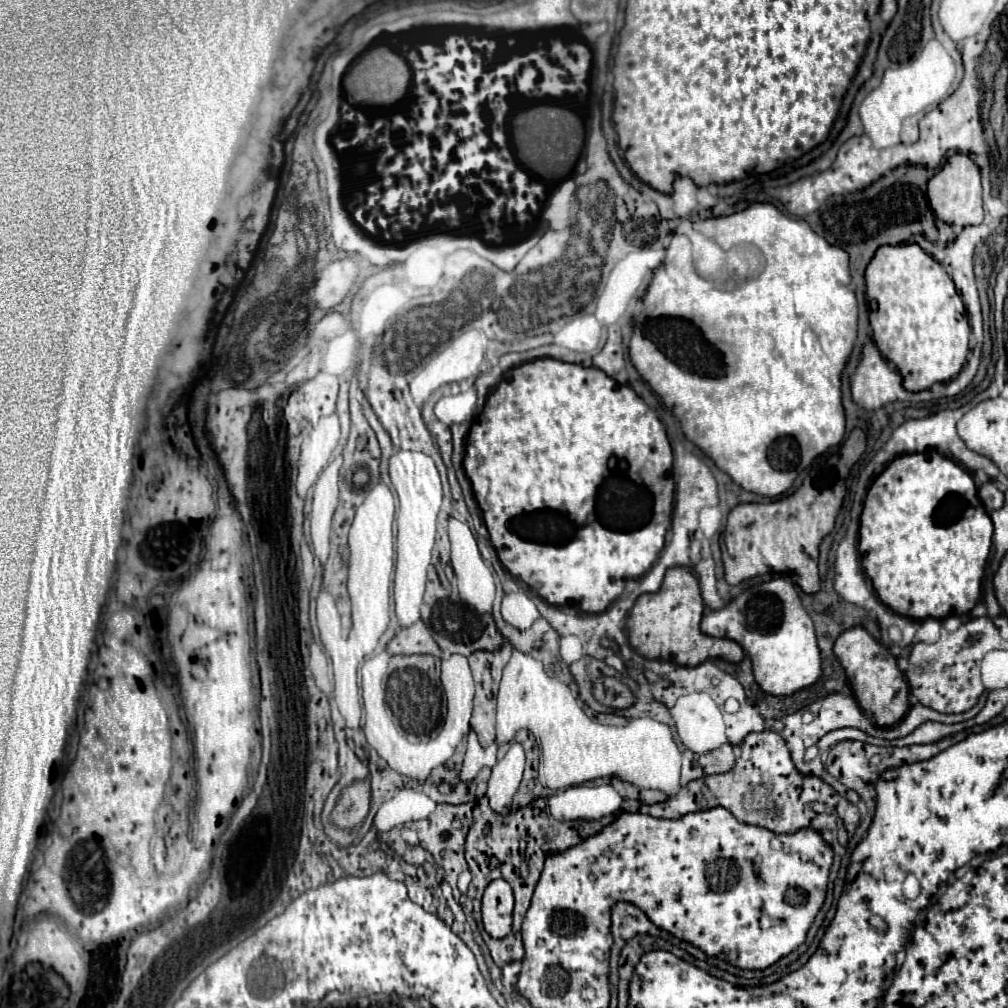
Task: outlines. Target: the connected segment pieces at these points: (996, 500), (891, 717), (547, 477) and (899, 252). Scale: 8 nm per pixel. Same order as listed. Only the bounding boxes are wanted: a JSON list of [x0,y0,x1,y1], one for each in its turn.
[[980,481,1004,511],[834,627,910,727],[464,357,674,613],[866,243,970,391]]

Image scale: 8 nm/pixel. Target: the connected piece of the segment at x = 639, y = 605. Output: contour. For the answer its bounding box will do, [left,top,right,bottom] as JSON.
[626,567,744,665]

